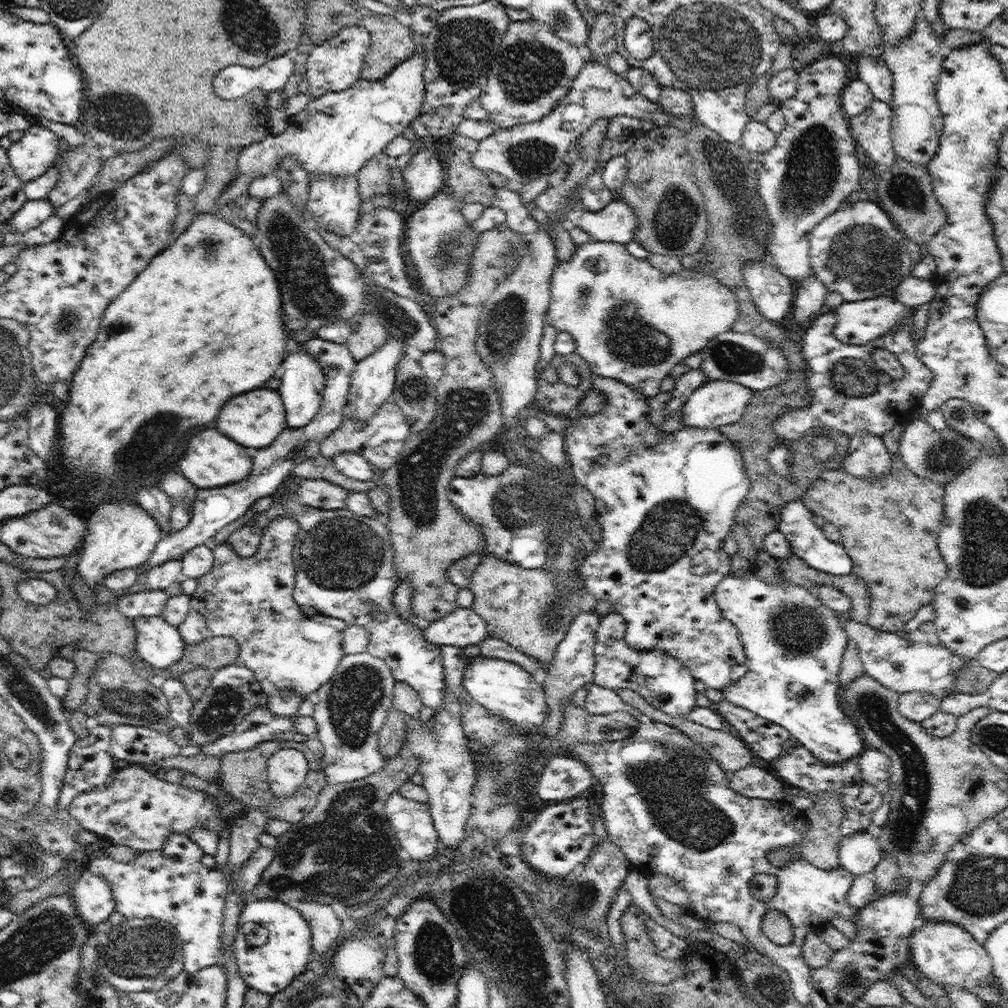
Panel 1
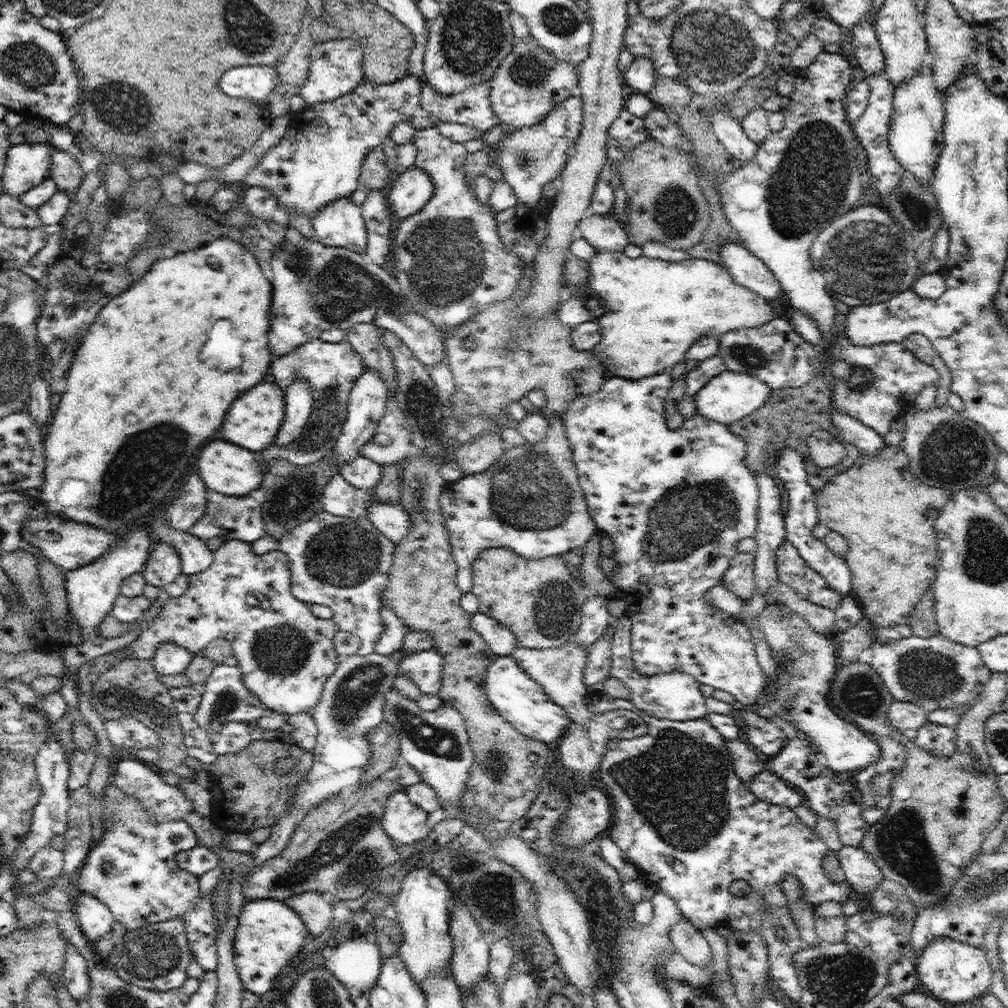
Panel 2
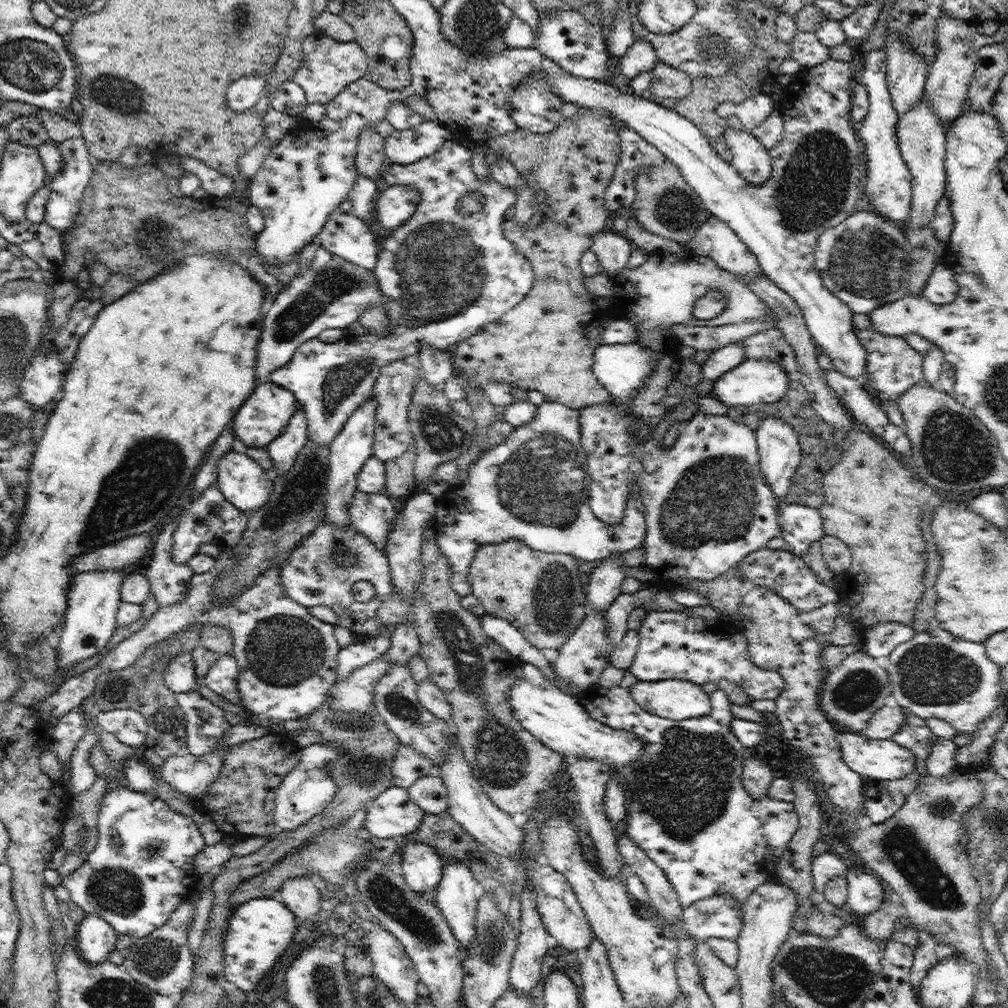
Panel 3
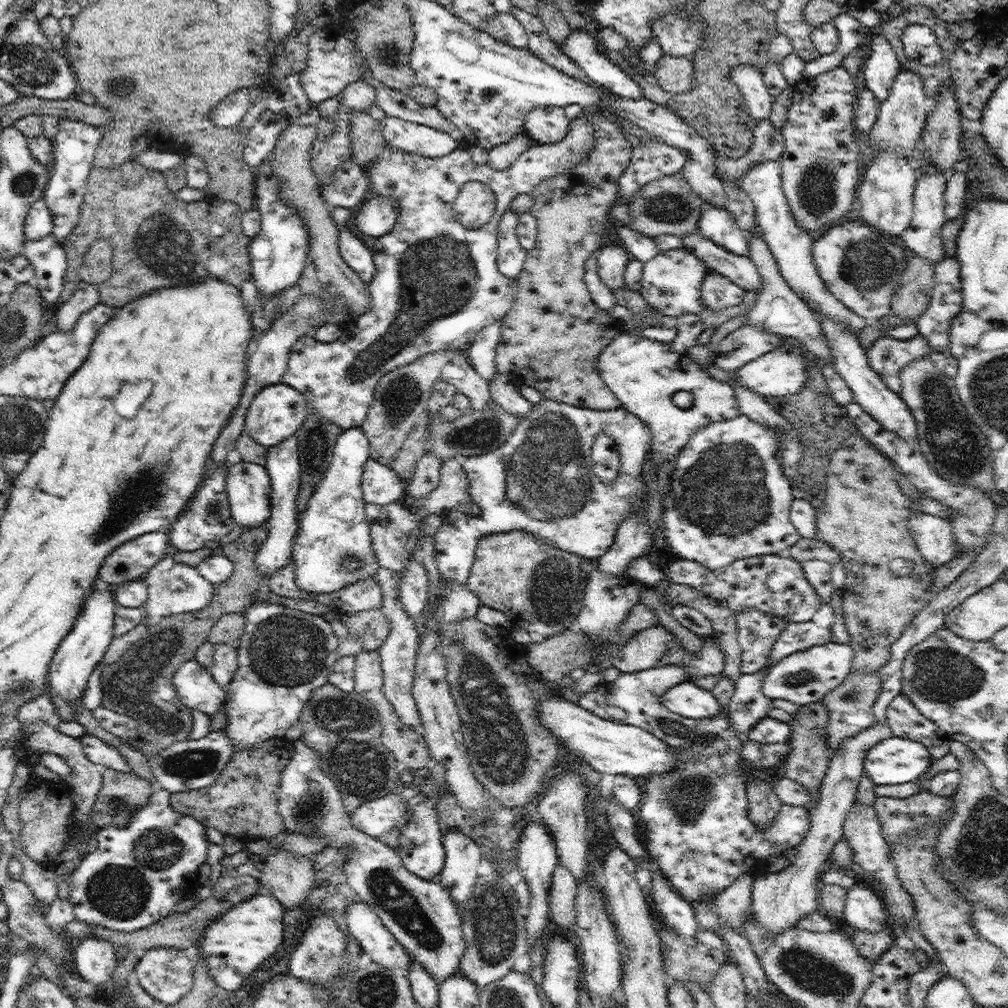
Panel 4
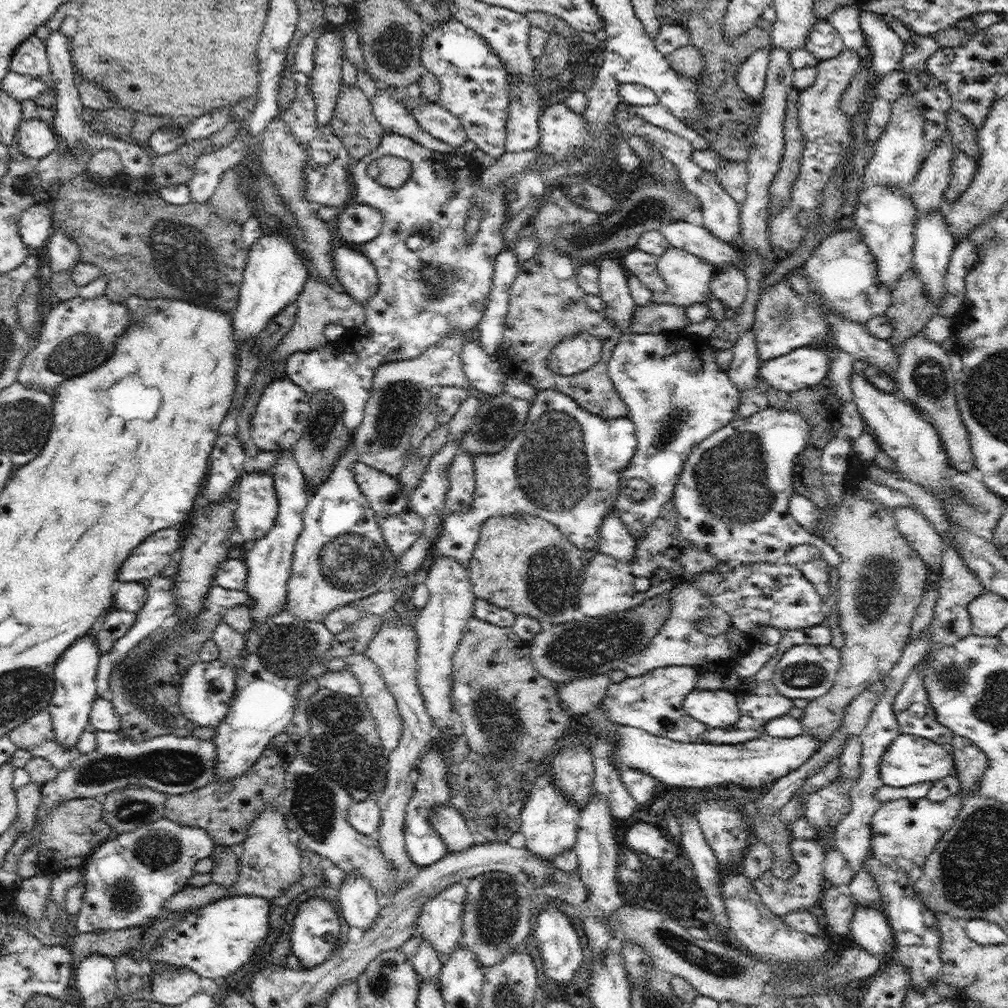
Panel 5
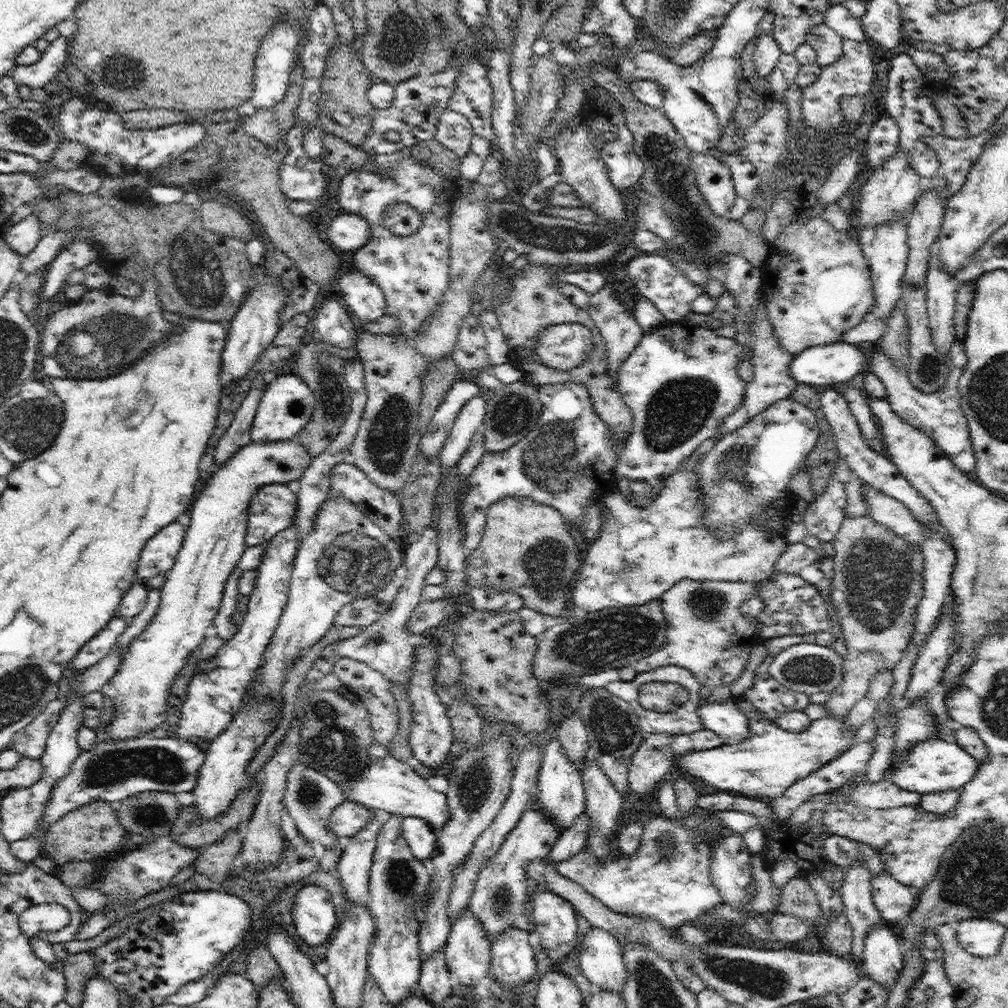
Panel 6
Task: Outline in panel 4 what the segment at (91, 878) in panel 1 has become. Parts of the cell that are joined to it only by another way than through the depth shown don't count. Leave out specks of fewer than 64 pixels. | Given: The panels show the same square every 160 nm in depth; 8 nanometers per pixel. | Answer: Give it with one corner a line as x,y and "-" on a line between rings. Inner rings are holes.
87,936
75,941
72,966
84,980
93,985
102,985
116,970
113,944
97,936

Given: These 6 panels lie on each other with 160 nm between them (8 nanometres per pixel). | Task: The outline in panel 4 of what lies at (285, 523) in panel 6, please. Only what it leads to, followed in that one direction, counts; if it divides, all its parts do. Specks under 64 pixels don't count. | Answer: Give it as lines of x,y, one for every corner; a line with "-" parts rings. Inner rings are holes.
241,461
229,465
226,492
232,518
242,527
255,528
271,515
271,482
265,466

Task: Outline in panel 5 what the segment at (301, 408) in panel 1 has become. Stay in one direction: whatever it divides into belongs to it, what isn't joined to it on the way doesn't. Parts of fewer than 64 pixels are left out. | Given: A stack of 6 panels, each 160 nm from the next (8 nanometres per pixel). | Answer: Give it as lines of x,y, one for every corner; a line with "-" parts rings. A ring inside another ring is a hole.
292,450
282,451
270,472
278,495
278,516
268,534
261,538
254,548
247,552
245,563
248,576
245,590
253,600
251,608
254,621
264,622
267,618
280,614
287,606
287,582
291,575
294,549
303,529
303,516
310,496
307,482
301,468
296,464

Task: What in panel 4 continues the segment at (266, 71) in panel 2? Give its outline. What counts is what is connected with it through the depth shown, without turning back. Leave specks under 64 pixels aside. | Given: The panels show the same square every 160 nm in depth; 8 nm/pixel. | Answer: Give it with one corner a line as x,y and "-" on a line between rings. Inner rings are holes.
242,88
238,92
232,92
226,96
211,112
214,124
218,128
236,128
244,118
246,111
251,107
250,88

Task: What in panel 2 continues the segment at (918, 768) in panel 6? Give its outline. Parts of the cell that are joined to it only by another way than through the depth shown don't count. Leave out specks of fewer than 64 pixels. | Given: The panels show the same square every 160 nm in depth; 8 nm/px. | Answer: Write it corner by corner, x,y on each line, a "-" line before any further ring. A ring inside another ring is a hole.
780,603
767,604
757,618
758,626
772,648
772,655
778,660
777,695
766,704
767,684
763,696
758,697
750,709
763,718
778,716
790,722
802,737
816,746
818,757
832,771
860,771
868,765
877,766
883,756
877,742
854,724
837,716
826,699
829,684
839,668
834,635
826,638
818,634
810,628
806,619
798,617
793,611
783,612
781,608

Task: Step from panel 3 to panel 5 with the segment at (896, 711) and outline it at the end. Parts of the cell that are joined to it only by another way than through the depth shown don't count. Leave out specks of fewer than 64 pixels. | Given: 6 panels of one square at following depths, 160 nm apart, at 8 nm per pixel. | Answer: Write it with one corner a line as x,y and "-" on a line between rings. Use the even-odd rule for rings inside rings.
827,826
817,833
815,839
792,840
790,849
793,858
797,862
798,872
792,880
780,880
775,878
771,870
766,870
753,880
757,893
761,896
761,901
779,917
783,917
787,912
793,910
806,910
810,906
818,904
822,881
826,878
823,875
823,864
828,857
828,849
824,847
826,842
832,842
836,838
835,826

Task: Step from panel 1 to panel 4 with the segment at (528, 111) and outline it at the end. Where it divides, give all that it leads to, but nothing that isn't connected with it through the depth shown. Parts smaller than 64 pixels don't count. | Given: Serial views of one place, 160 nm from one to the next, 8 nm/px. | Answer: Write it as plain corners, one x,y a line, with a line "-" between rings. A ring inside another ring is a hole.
544,106
534,108
523,120
526,132
540,141
540,144
559,143
569,131
571,119
565,115
563,107

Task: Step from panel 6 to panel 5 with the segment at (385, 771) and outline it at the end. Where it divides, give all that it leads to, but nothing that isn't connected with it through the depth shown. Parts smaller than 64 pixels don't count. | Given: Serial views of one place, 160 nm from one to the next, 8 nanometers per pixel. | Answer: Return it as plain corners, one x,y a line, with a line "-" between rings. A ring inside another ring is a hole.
430,804
429,819
448,852
462,852
475,845
474,836
468,829
463,814
449,804

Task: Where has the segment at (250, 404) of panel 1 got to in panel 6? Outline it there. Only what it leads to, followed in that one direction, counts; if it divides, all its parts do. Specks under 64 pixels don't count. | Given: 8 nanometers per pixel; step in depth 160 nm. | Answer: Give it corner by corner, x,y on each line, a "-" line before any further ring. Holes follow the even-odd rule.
277,375
276,379
265,387
258,405
251,437
254,443
285,441
294,439
306,426
315,411
316,397
310,387
296,375

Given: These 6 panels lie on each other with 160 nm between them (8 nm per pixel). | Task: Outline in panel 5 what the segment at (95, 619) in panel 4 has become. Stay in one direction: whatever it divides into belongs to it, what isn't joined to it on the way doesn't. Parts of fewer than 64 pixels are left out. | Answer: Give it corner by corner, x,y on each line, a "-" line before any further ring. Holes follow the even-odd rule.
90,630
76,640
55,664
55,689
47,710
51,716
56,743
60,743
64,749
76,749
80,736
89,725
93,703
98,698
96,675
101,654
95,643
96,633

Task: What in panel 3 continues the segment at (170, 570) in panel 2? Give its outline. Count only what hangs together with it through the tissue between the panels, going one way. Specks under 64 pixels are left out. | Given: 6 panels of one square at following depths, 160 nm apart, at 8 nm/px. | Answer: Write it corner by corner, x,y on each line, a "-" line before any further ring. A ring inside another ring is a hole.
217,484
208,487
200,498
194,500
186,510
179,515
177,527
173,534
172,554
178,565
186,565
192,556
199,552
201,544
213,542
220,549
233,548
242,538
251,512
242,512
235,508
218,488

